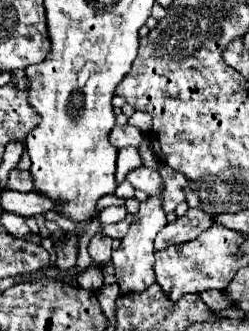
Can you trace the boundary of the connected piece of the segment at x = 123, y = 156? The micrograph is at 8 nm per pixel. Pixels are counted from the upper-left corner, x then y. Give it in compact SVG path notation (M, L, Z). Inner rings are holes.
M126 147L118 151L118 169L116 169L116 183L122 183L128 175L128 171L134 171L136 167L142 167L142 159L138 149L134 147Z

